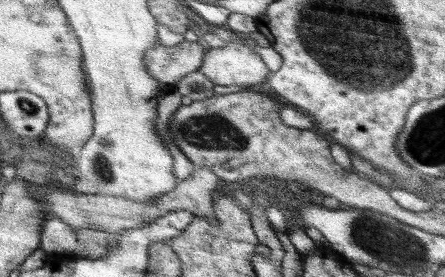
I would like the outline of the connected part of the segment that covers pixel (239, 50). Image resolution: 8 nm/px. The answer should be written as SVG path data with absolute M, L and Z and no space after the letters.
M226 43L225 47L207 47L199 72L215 85L247 85L259 88L271 70L261 56L245 45Z

